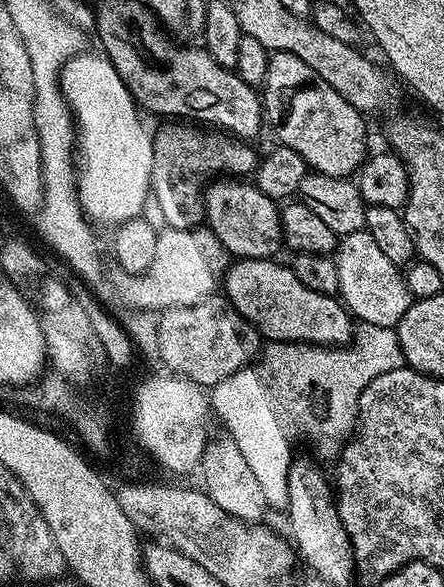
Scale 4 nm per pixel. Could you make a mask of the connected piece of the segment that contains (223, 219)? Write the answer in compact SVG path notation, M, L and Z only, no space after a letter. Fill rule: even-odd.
M220 178L206 188L205 202L206 226L215 234L217 241L221 241L228 256L235 259L270 259L278 256L279 247L284 246L279 216L281 207L276 200L261 193L261 189L254 182Z

